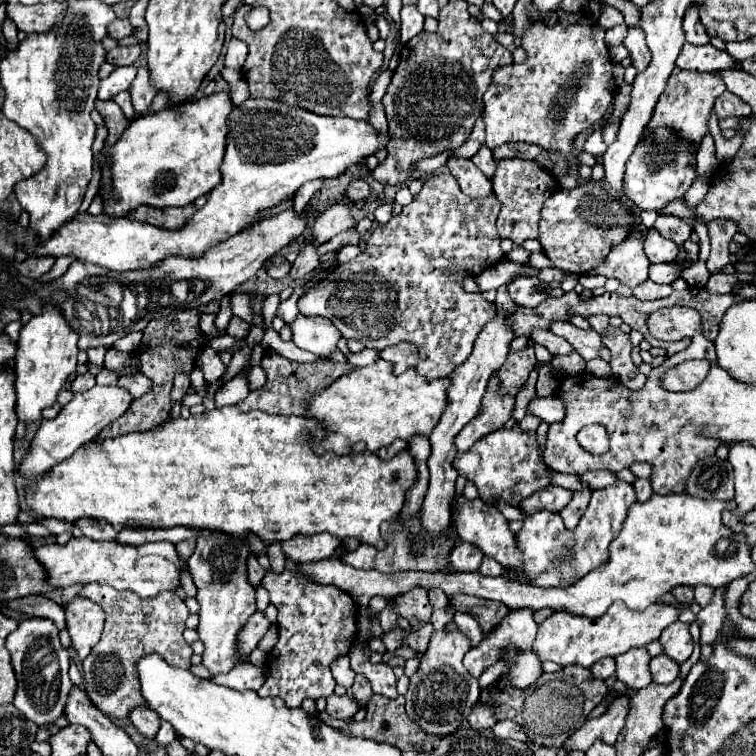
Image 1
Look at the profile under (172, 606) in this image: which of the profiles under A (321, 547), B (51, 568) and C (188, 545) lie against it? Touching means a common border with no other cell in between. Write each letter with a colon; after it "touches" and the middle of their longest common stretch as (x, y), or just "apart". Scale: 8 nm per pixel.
A: apart
B: touches (127, 590)
C: apart

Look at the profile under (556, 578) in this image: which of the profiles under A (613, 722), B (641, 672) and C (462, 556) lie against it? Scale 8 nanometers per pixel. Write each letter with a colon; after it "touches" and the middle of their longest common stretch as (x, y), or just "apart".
A: apart
B: apart
C: apart

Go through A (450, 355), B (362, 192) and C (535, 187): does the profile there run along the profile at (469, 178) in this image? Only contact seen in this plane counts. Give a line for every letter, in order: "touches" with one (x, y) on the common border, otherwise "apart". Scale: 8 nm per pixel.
A: touches (463, 192)
B: apart
C: touches (491, 186)

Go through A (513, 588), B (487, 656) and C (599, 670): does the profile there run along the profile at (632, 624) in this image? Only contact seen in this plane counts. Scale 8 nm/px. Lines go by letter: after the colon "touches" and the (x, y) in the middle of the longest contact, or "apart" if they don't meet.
A: touches (606, 609)
B: touches (534, 637)
C: touches (602, 659)

